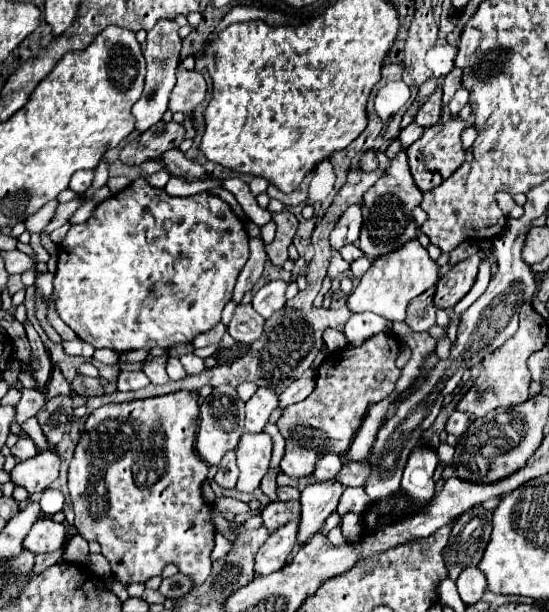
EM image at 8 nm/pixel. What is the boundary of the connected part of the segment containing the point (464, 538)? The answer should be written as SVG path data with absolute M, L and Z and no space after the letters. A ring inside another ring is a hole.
M483 506L469 508L455 520L449 542L443 548L443 560L447 564L449 578L453 582L465 568L479 564L489 544L491 530L493 530L493 512L485 510Z

